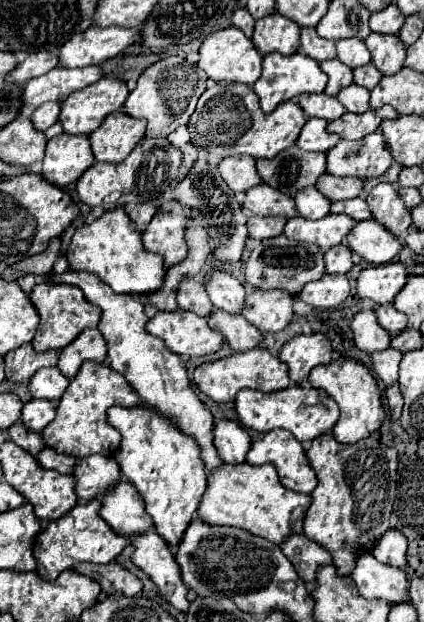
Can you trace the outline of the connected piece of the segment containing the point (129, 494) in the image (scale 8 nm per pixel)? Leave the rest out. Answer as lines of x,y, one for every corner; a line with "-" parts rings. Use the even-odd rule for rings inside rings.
123,479
121,485
113,489
113,493
107,493
105,499
97,499
103,503
101,517
109,523
115,533
131,539
153,529
153,519
149,519
145,511
145,501
137,493
133,483

